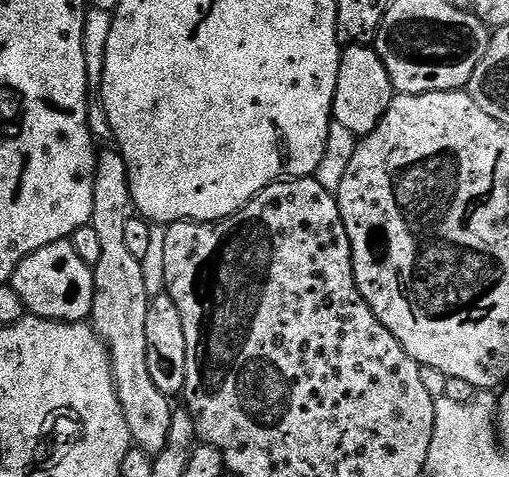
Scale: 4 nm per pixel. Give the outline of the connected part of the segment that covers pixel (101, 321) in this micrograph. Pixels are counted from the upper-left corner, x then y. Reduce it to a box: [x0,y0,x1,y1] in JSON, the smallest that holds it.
[89,150,173,457]

